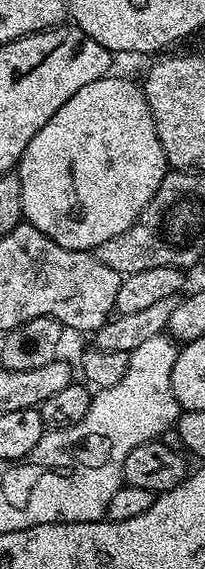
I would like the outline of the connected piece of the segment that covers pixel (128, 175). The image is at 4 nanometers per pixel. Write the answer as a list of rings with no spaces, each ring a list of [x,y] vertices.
[[[115,75],[86,83],[82,91],[70,95],[70,99],[50,115],[50,123],[30,139],[20,160],[24,221],[54,239],[58,247],[95,251],[106,239],[122,235],[122,231],[135,223],[146,203],[154,199],[154,191],[158,191],[169,169],[143,88],[137,82],[135,85]]]

